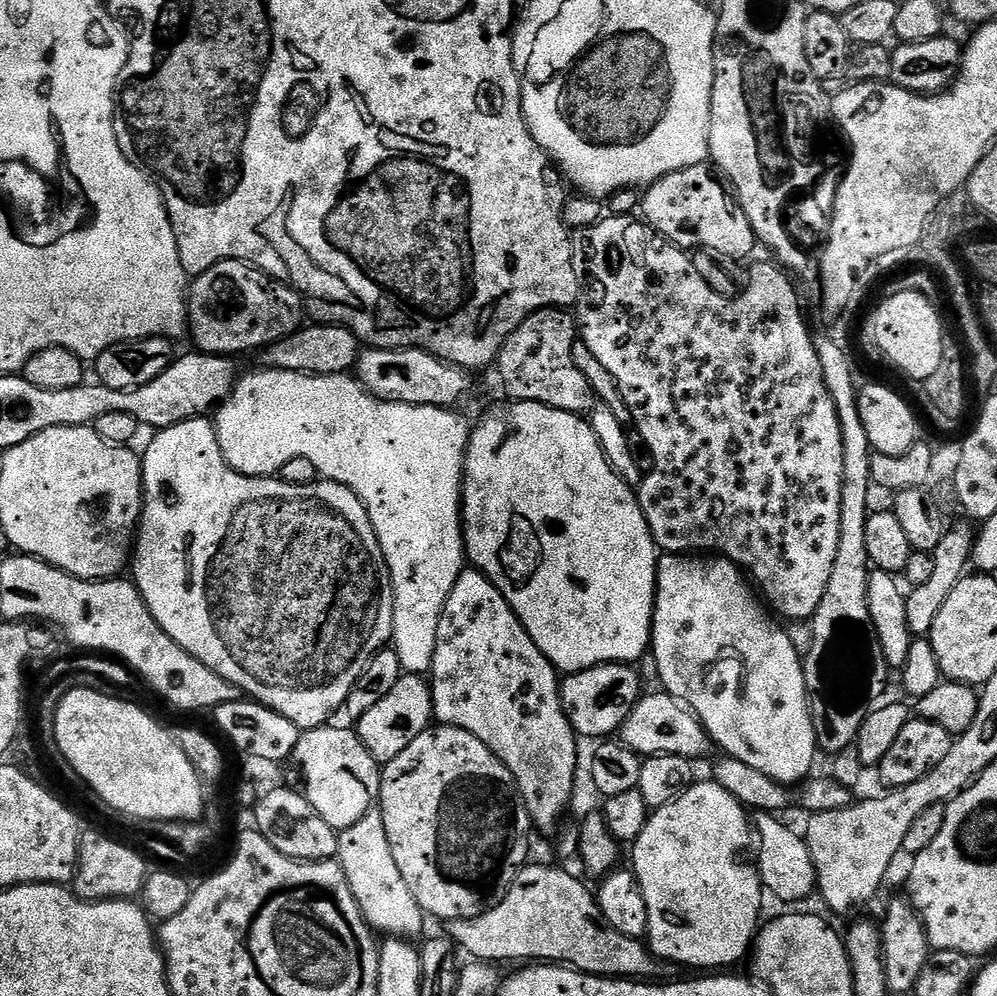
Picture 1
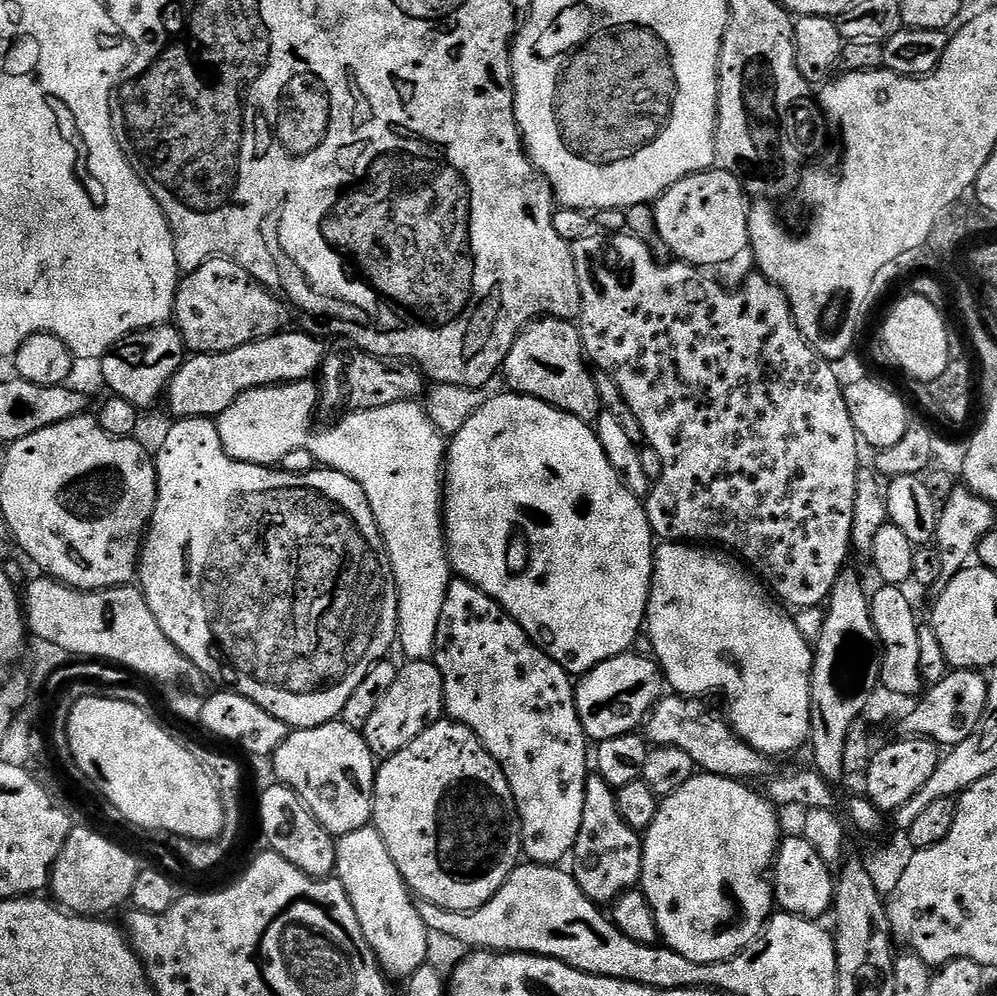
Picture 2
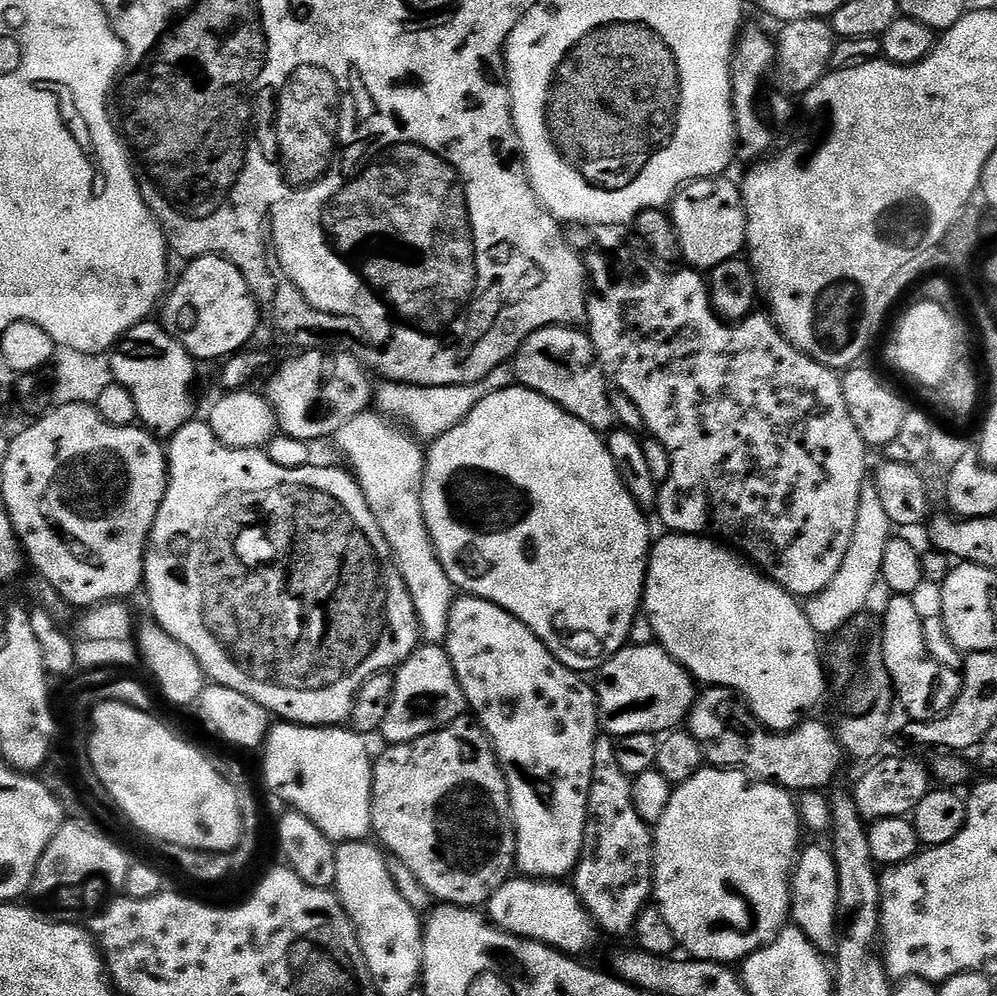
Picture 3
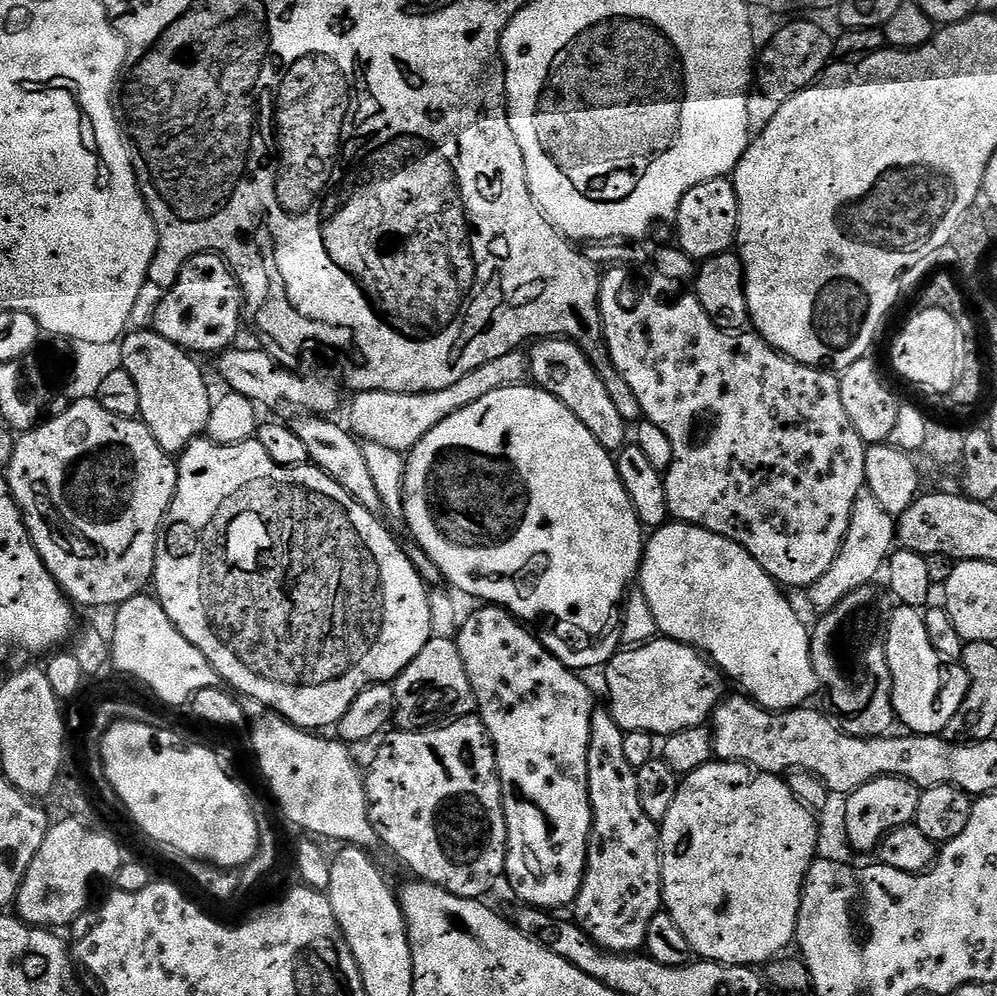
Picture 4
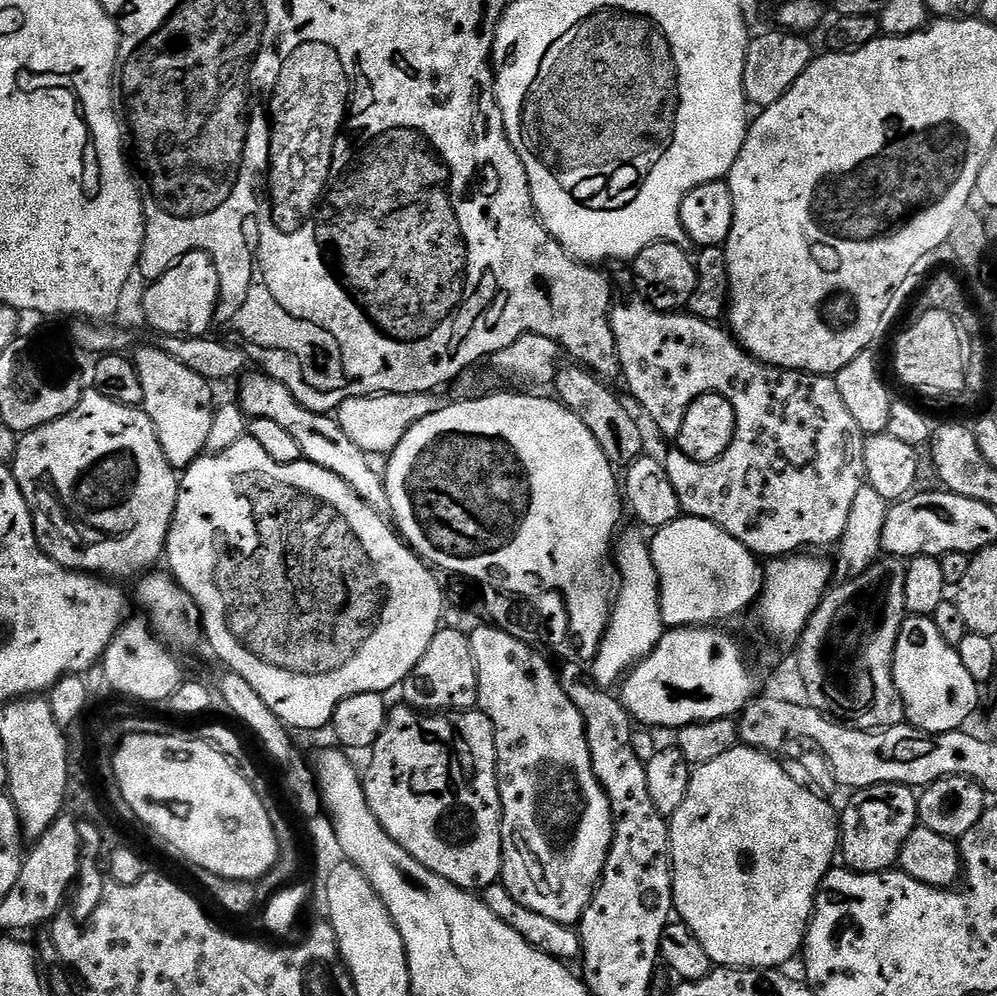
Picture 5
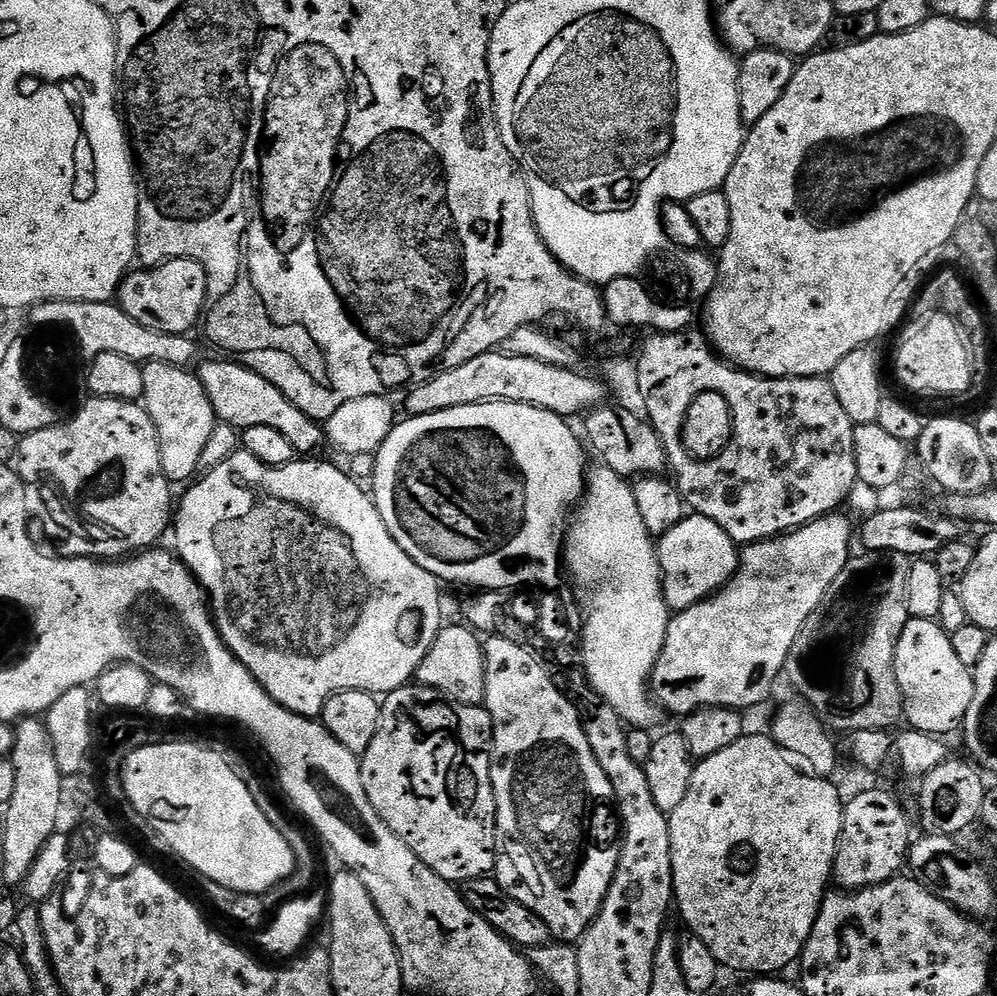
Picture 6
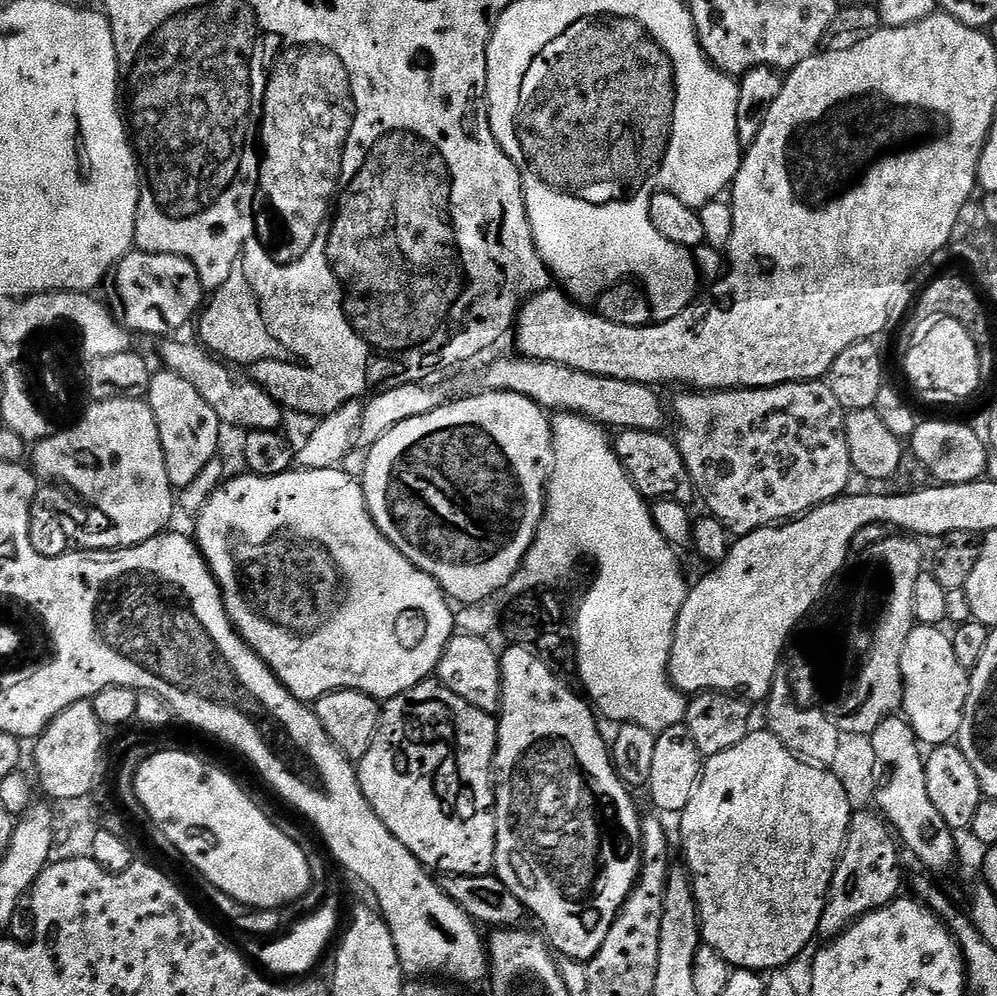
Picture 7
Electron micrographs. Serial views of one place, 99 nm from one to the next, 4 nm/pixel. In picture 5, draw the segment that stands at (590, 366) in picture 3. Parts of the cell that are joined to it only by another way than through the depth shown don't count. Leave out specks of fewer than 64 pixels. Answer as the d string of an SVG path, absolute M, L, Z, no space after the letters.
M572 362L561 367L556 373L556 383L554 385L555 395L561 404L565 404L574 414L586 422L590 434L602 446L606 458L614 466L627 466L634 463L639 457L644 455L642 450L642 438L638 435L638 426L634 426L634 418L626 410L623 399L611 392L609 385L601 380L599 376L589 372L581 365Z

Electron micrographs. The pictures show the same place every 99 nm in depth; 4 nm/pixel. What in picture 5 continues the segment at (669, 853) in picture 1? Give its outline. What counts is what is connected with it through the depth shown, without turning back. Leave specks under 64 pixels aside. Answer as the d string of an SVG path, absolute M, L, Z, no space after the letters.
M737 746L731 748L726 754L721 754L720 757L714 758L714 762L706 762L699 765L693 771L690 778L690 790L686 790L686 802L682 802L682 806L678 806L678 810L670 817L668 826L668 850L672 861L672 902L674 912L677 917L684 923L694 934L694 938L698 938L698 942L702 942L703 948L706 949L706 954L710 954L713 965L721 968L763 968L765 970L780 970L788 964L792 959L797 959L798 953L803 949L804 936L808 932L808 923L812 920L812 908L816 905L816 891L820 889L822 878L828 873L829 868L833 867L834 861L838 856L838 845L840 843L840 829L838 827L838 812L837 809L832 809L827 804L825 797L819 791L813 790L807 783L799 784L782 765L776 761L777 757L770 752L764 752L760 748L745 748Z

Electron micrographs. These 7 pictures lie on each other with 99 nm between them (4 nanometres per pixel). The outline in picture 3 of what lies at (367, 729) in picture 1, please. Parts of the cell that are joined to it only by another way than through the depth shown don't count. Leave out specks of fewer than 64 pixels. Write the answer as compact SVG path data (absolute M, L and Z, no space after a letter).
M421 643L395 669L394 694L380 723L379 735L384 736L384 744L409 744L426 734L445 728L466 712L464 691L454 674L454 662L450 662L448 649L438 645Z

